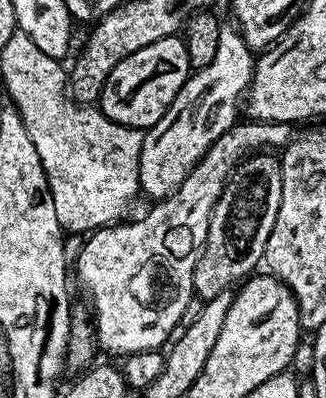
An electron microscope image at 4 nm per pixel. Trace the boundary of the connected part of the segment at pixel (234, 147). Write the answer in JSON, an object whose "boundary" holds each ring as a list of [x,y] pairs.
{"boundary":[[[238,121],[231,129],[227,129],[227,133],[223,133],[223,137],[219,137],[208,147],[205,155],[187,173],[183,182],[164,199],[154,202],[153,208],[142,219],[137,219],[134,223],[121,221],[116,225],[104,226],[86,238],[89,240],[82,245],[81,252],[77,255],[77,279],[85,286],[85,291],[93,302],[91,315],[95,320],[95,339],[100,350],[102,347],[113,355],[124,357],[139,351],[156,351],[170,342],[169,334],[184,317],[189,302],[194,302],[193,270],[201,248],[205,245],[211,209],[215,209],[215,201],[225,188],[229,174],[250,153],[258,149],[284,148],[290,138],[291,127],[287,123]]]}

